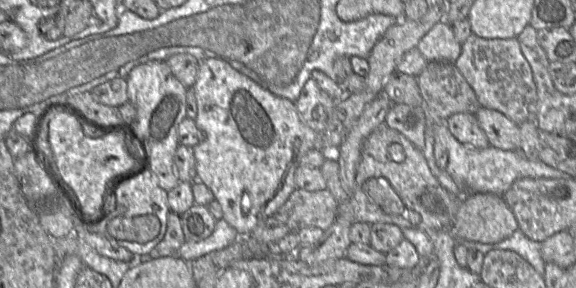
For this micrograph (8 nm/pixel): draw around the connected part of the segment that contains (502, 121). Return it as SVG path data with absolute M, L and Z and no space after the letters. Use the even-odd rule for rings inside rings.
M482 106L474 115L491 146L518 151L521 142L519 125L503 113Z

